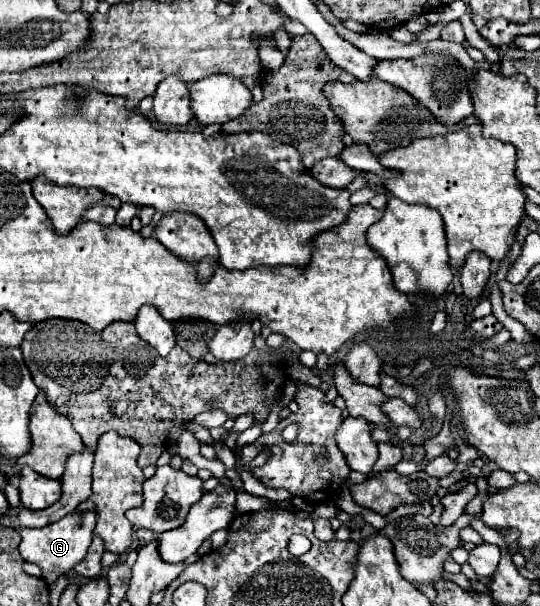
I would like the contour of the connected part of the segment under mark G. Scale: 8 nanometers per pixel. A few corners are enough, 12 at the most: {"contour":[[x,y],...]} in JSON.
{"contour":[[94,512],[20,528],[20,554],[54,584],[84,560]]}

